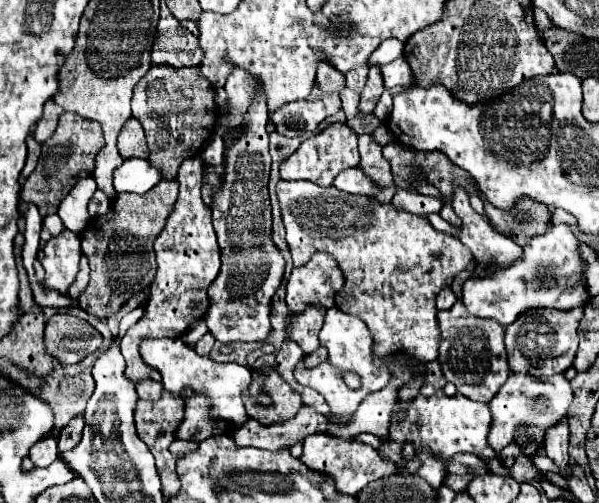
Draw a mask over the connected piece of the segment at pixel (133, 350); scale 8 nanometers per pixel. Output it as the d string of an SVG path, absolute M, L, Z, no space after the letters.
M190 157L180 165L176 177L180 183L180 195L176 207L168 217L164 231L154 241L158 273L150 285L146 313L134 324L134 327L126 331L120 343L122 355L126 359L126 377L132 381L140 381L148 377L160 381L160 375L152 371L138 353L138 345L144 337L182 337L192 327L192 323L204 319L206 309L210 305L206 289L210 287L210 283L216 279L220 271L220 247L216 243L210 207L204 205L200 197L202 171L204 169L200 157Z

